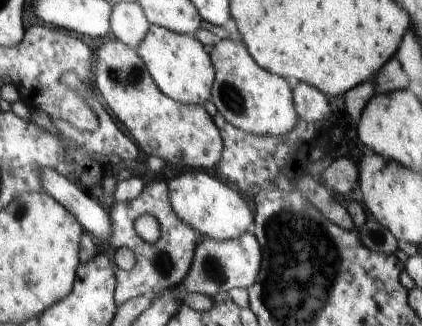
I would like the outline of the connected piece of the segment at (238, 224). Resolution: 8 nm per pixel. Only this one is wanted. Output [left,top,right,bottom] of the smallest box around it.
[169,171,255,241]

